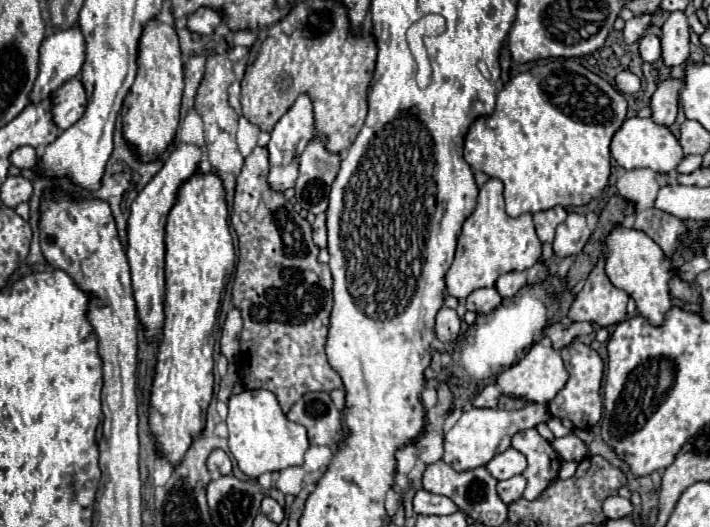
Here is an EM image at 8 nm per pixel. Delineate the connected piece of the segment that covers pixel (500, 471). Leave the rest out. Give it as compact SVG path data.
M508 448L506 452L494 456L488 466L490 474L496 478L496 480L506 480L506 478L512 478L516 474L522 474L524 468L526 468L526 458L516 452L514 448Z

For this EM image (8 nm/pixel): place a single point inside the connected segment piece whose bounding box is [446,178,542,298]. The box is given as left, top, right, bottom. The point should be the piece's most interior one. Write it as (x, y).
(491, 243)

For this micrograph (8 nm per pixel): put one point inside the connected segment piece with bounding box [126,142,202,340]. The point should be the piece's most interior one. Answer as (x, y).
(146, 250)

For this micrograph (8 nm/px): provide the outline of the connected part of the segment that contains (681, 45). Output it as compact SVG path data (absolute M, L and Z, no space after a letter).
M672 12L662 26L662 60L666 68L682 66L690 58L690 26L684 12Z

